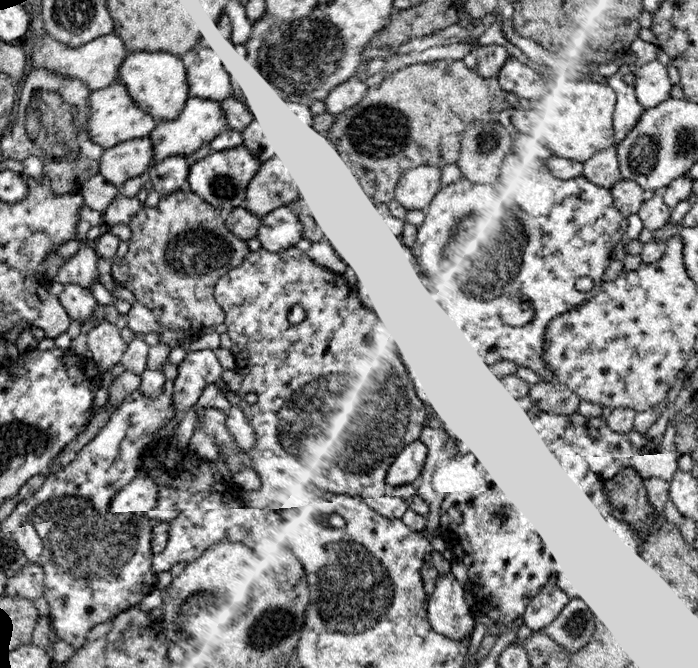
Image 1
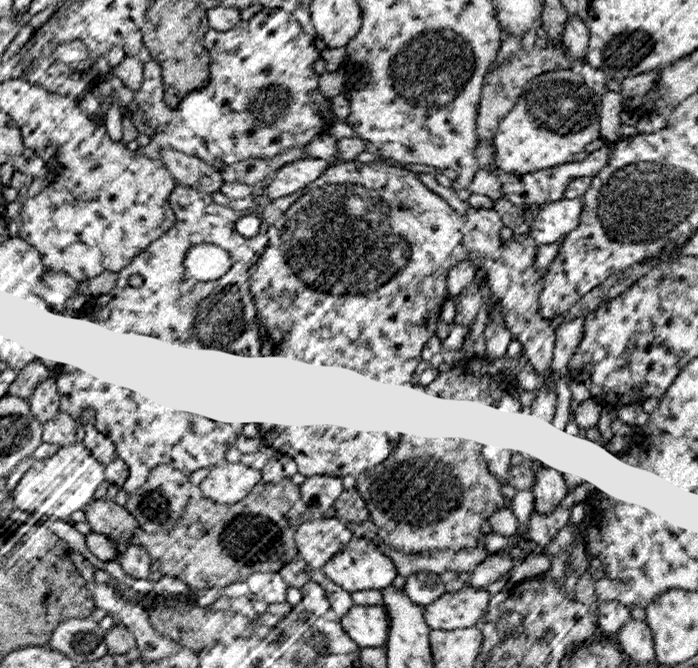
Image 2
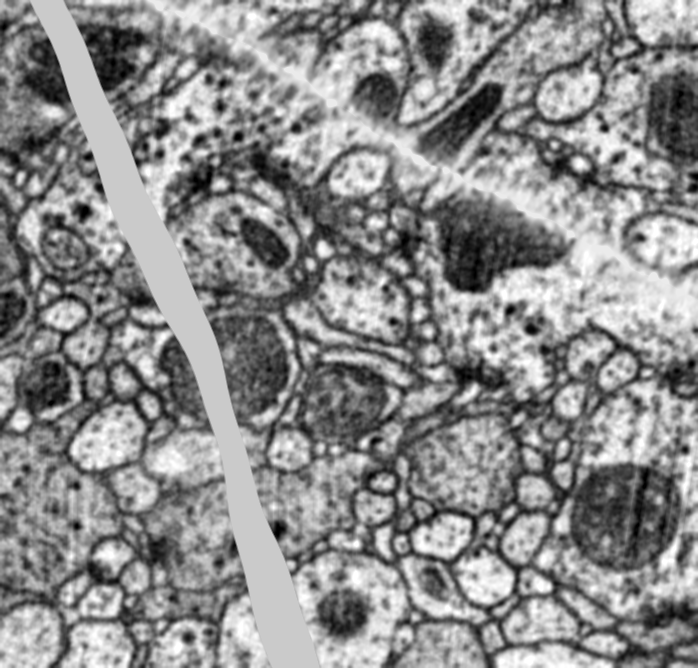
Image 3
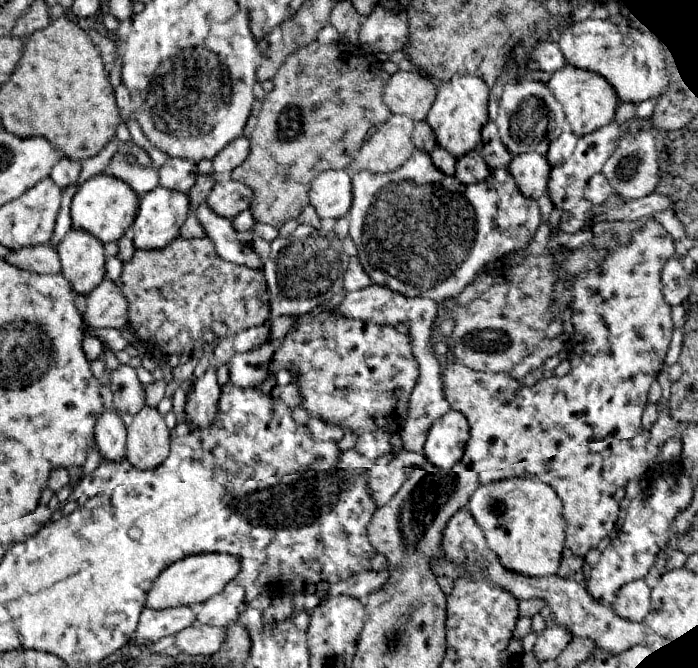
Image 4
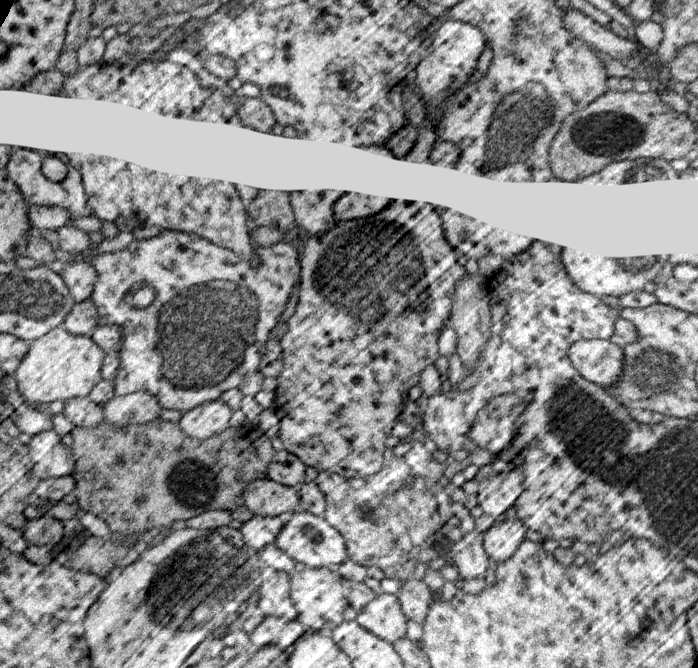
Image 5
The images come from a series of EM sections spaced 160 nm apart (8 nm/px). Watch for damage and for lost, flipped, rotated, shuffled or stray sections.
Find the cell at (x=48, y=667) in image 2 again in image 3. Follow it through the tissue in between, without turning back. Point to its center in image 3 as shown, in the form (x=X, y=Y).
(x=98, y=655)

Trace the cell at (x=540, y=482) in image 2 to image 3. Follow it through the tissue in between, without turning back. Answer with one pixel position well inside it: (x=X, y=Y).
(x=623, y=367)

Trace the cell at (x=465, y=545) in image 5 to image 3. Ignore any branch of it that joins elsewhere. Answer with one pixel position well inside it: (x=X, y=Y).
(x=569, y=402)

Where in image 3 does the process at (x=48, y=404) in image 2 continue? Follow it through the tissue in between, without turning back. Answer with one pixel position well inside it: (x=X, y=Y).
(x=86, y=346)

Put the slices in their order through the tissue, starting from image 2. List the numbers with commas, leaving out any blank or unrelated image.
2, 1, 5, 4, 3

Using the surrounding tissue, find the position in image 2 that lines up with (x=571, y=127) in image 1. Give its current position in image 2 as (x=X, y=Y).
(x=83, y=474)

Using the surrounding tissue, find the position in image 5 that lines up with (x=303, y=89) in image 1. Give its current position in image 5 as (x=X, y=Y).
(x=220, y=552)

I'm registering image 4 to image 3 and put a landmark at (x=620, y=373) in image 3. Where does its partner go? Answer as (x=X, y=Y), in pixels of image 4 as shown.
(x=112, y=458)

